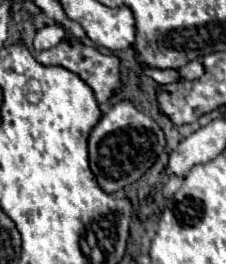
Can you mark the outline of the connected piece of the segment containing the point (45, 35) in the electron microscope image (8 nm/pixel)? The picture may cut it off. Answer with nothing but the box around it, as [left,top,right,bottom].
[33,25,63,51]

